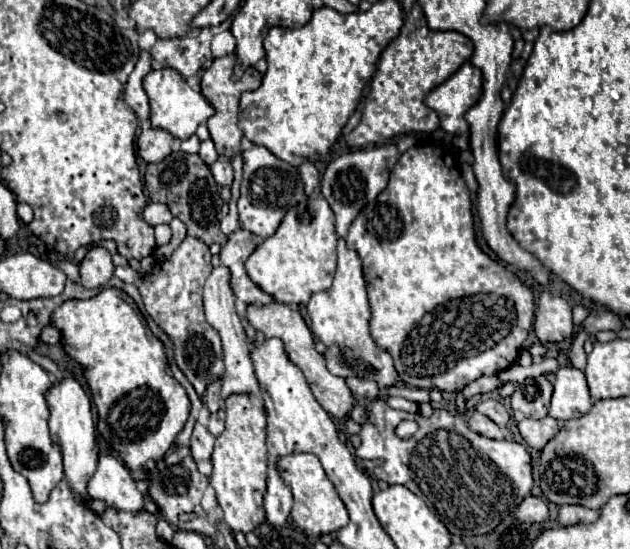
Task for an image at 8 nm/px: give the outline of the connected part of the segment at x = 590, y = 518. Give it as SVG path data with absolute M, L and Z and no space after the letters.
M561 506L559 510L559 522L563 526L571 526L571 524L589 524L589 522L595 522L599 518L599 512L597 510L591 510L591 508L585 508L585 506Z

